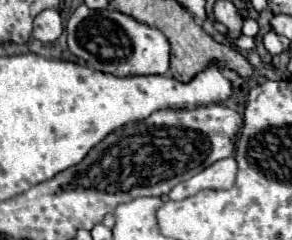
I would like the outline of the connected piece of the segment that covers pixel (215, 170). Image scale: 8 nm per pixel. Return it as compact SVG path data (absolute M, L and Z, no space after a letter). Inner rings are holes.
M233 157L215 161L211 167L203 169L195 177L175 185L169 191L169 199L173 199L173 201L187 199L201 189L229 189L235 181L235 175L237 175L237 163Z

